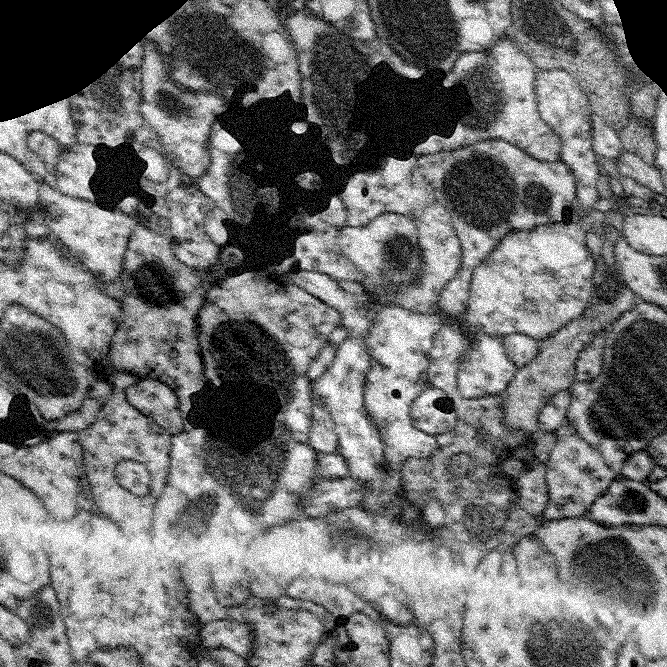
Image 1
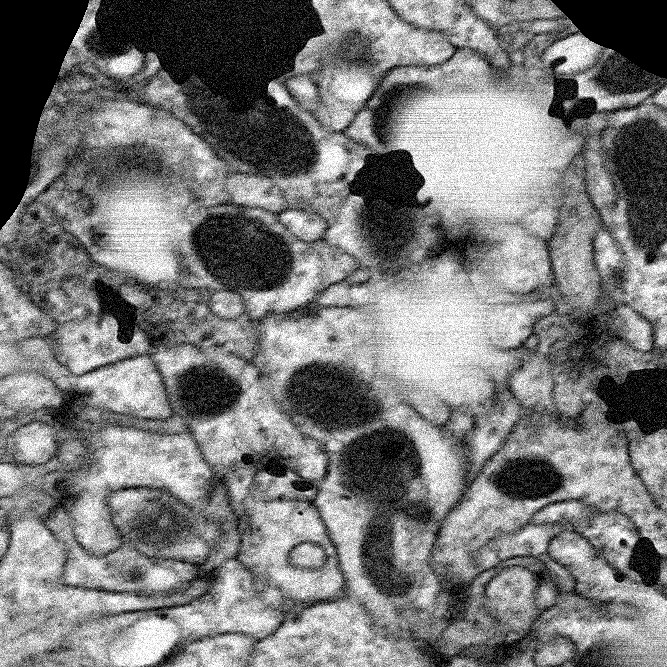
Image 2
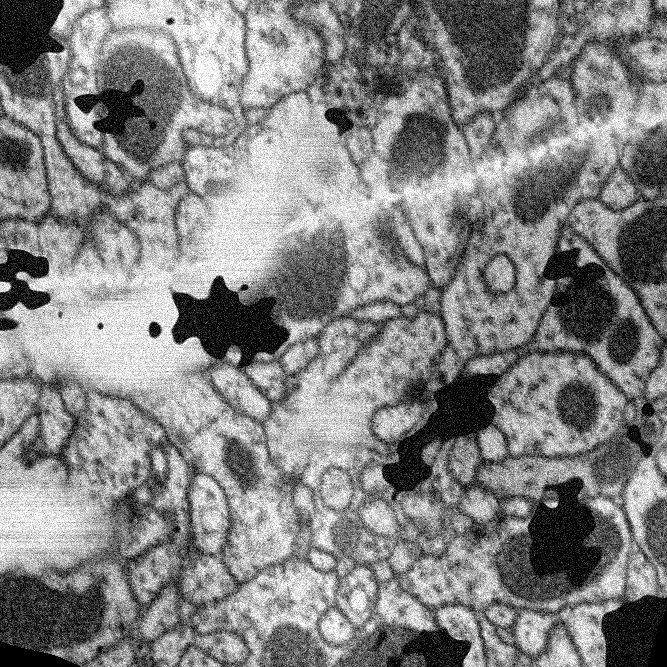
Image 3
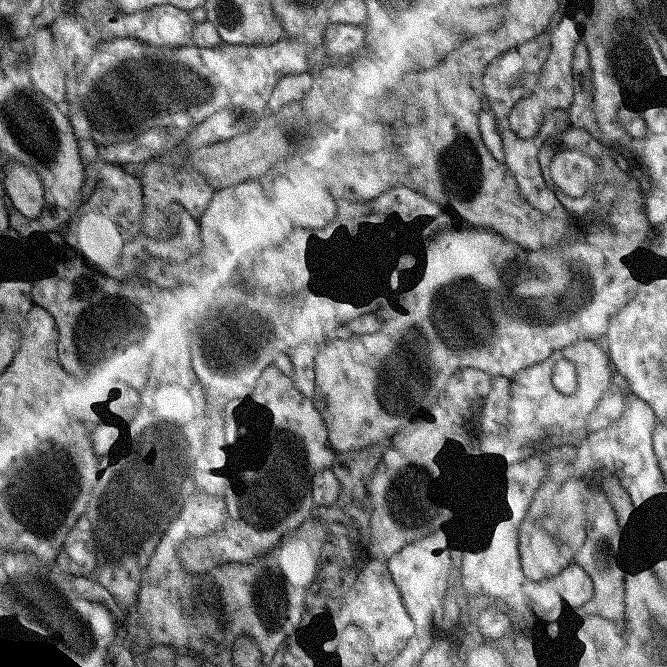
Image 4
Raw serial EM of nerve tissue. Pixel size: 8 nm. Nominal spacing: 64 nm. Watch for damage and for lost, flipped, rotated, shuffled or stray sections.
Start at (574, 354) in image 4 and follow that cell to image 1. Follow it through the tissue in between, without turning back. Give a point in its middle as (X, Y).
(120, 433)

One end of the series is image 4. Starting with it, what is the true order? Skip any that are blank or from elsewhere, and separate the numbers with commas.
4, 2, 1, 3

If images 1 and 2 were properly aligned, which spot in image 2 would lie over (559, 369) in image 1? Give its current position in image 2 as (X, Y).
(582, 217)

